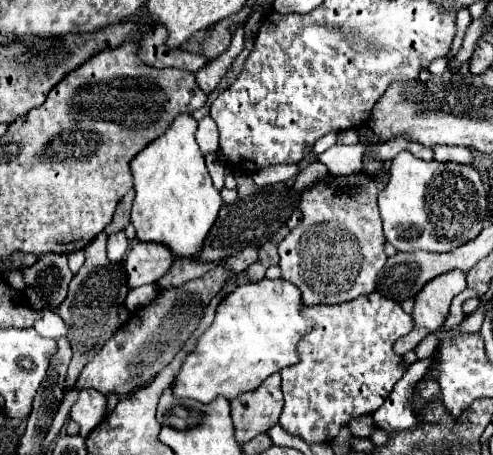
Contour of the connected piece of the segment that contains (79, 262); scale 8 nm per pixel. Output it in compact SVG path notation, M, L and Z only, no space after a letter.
M79 250L68 254L69 268L74 275L79 271L80 267L84 264L84 262L85 262L84 250Z

